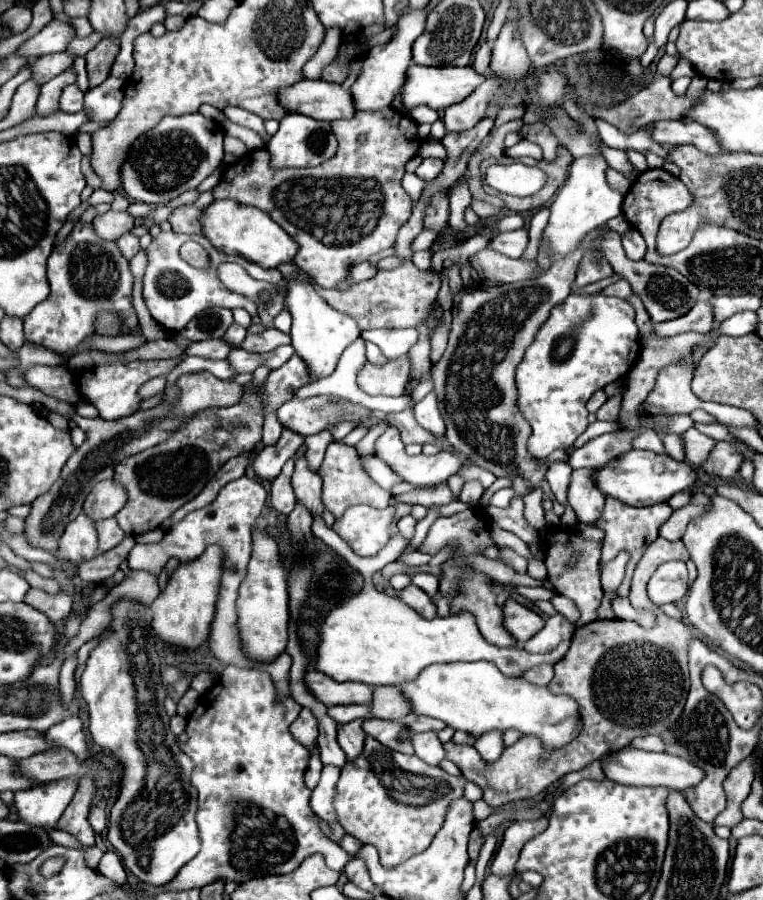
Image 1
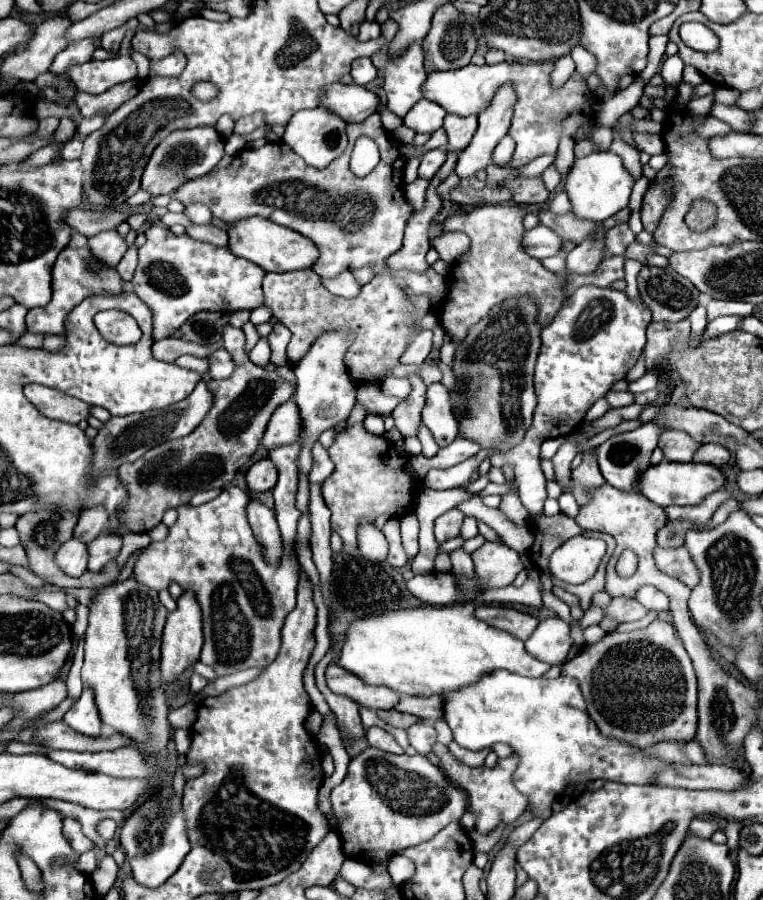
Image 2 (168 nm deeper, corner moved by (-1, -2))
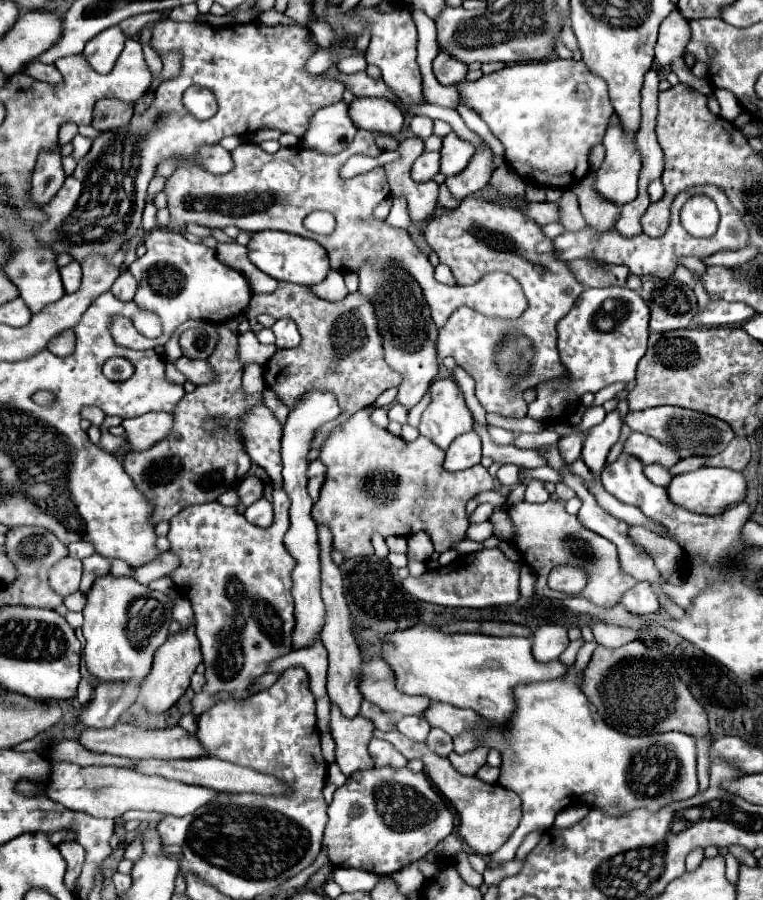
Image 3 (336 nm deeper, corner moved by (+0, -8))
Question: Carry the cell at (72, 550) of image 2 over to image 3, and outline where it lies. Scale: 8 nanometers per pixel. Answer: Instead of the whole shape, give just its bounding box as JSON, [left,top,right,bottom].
[49,557,83,595]

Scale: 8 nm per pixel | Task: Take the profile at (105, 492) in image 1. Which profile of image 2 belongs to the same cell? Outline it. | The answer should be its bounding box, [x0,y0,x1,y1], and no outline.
[74,507,108,545]

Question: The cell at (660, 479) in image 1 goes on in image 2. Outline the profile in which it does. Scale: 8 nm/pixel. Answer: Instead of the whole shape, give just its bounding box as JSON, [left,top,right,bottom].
[640,461,726,507]

